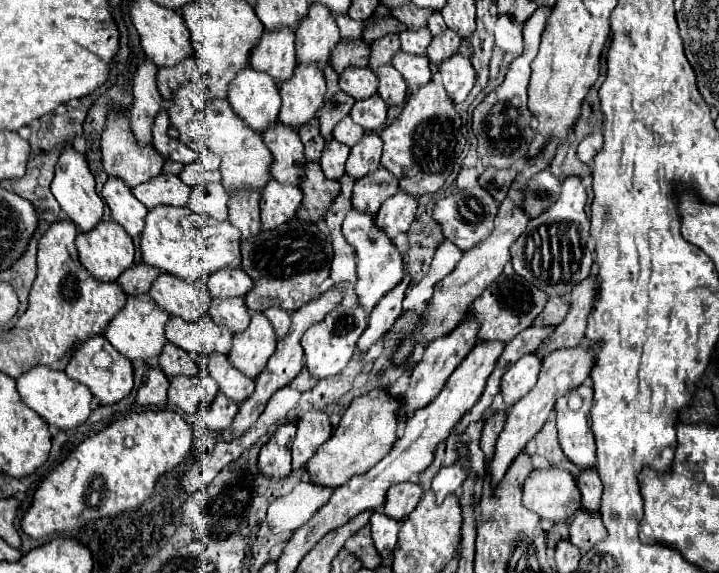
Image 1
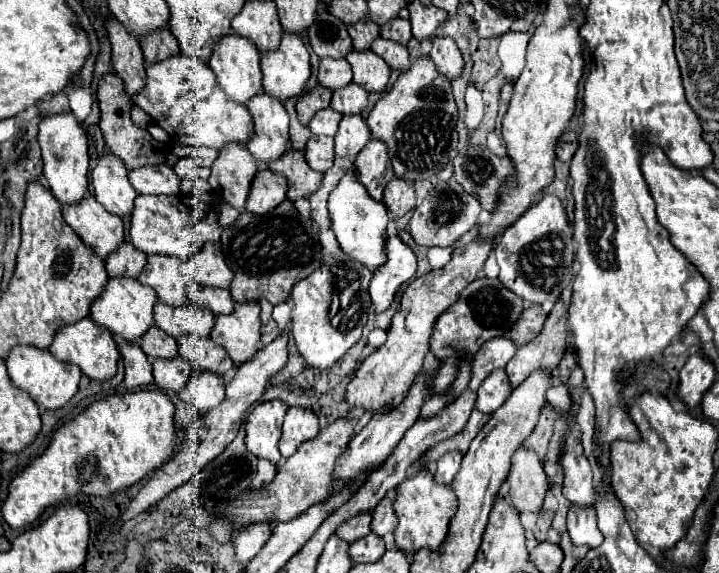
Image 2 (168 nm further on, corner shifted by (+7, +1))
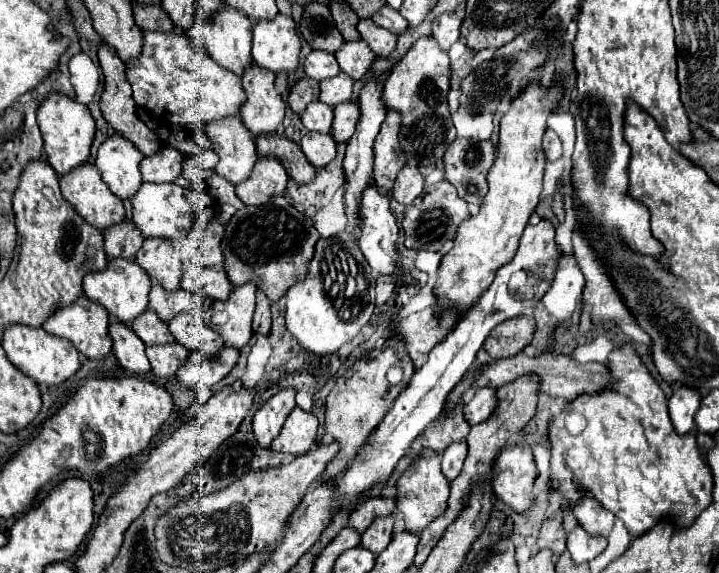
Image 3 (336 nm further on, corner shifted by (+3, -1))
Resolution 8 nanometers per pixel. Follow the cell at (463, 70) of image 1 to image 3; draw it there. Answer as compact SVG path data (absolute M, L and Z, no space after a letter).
M443 13L433 21L433 37L443 51L449 51L449 47L459 39L459 27L461 21L455 13Z

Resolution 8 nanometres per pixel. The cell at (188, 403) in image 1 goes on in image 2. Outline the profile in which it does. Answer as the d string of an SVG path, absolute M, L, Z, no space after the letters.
M181 357L167 359L167 361L153 361L155 385L161 391L179 393L187 385L187 381L191 379L191 373L193 373L191 365Z

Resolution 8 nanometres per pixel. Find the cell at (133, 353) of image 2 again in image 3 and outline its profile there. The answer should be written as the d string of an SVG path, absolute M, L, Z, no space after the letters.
M109 323L109 335L113 339L115 357L129 373L143 375L149 371L145 343L133 333L131 327L123 327L121 323Z

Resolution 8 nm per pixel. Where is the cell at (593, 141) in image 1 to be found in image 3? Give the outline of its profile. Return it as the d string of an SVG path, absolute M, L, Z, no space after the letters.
M547 129L545 135L543 135L543 153L545 153L547 161L555 161L555 159L559 159L563 155L561 139L551 129Z

